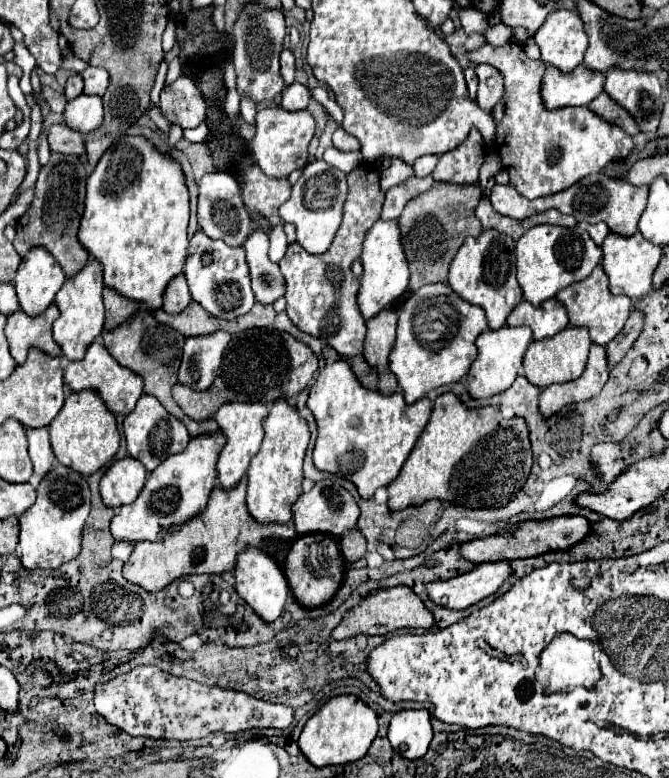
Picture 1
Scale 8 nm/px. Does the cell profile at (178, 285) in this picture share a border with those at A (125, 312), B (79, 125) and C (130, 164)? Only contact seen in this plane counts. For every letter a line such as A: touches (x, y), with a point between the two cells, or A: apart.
A: apart
B: apart
C: touches (166, 288)

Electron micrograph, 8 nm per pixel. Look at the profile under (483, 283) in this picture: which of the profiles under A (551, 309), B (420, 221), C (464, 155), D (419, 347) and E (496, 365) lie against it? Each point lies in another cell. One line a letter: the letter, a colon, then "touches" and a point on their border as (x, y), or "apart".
A: touches (512, 310)
B: touches (458, 249)
C: apart
D: touches (469, 302)
E: touches (497, 328)

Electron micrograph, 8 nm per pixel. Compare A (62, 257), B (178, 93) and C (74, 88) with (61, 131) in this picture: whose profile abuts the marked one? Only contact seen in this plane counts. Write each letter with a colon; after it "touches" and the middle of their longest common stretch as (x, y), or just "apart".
A: touches (66, 154)
B: apart
C: apart

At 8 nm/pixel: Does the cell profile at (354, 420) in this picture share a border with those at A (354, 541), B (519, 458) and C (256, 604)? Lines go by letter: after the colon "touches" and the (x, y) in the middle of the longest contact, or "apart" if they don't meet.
A: apart
B: touches (414, 444)
C: apart

